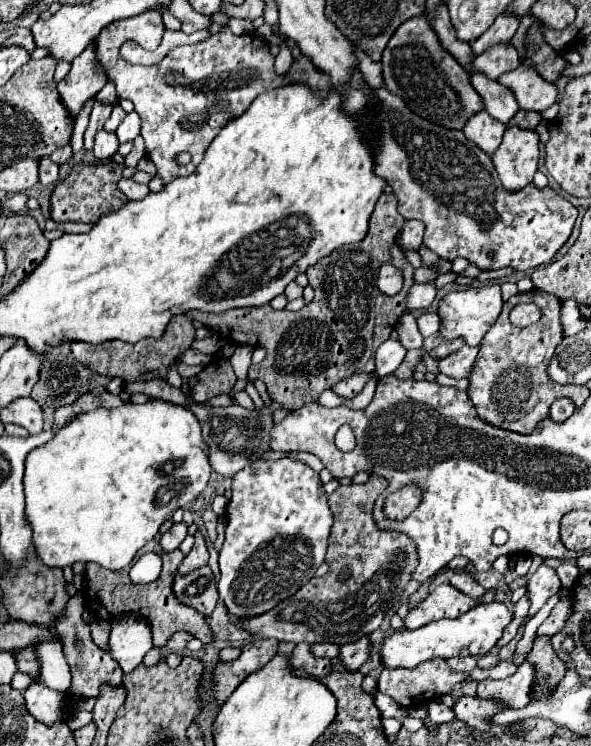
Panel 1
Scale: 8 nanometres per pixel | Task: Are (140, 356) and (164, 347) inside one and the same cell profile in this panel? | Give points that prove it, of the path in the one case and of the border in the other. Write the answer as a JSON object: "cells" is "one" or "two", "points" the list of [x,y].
{"cells":"one","points":[[152,355]]}

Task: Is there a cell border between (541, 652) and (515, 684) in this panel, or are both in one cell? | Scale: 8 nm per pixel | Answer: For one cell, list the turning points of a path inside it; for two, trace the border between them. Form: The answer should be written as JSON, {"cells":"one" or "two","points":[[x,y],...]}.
{"cells":"two","points":[[526,659],[528,661],[531,661],[536,666],[536,680],[532,700]]}

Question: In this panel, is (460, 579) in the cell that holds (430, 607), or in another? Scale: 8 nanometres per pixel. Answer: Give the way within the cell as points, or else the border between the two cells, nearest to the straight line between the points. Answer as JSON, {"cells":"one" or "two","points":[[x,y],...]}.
{"cells":"two","points":[[450,582],[450,585],[462,590],[473,598],[482,598],[485,591]]}

